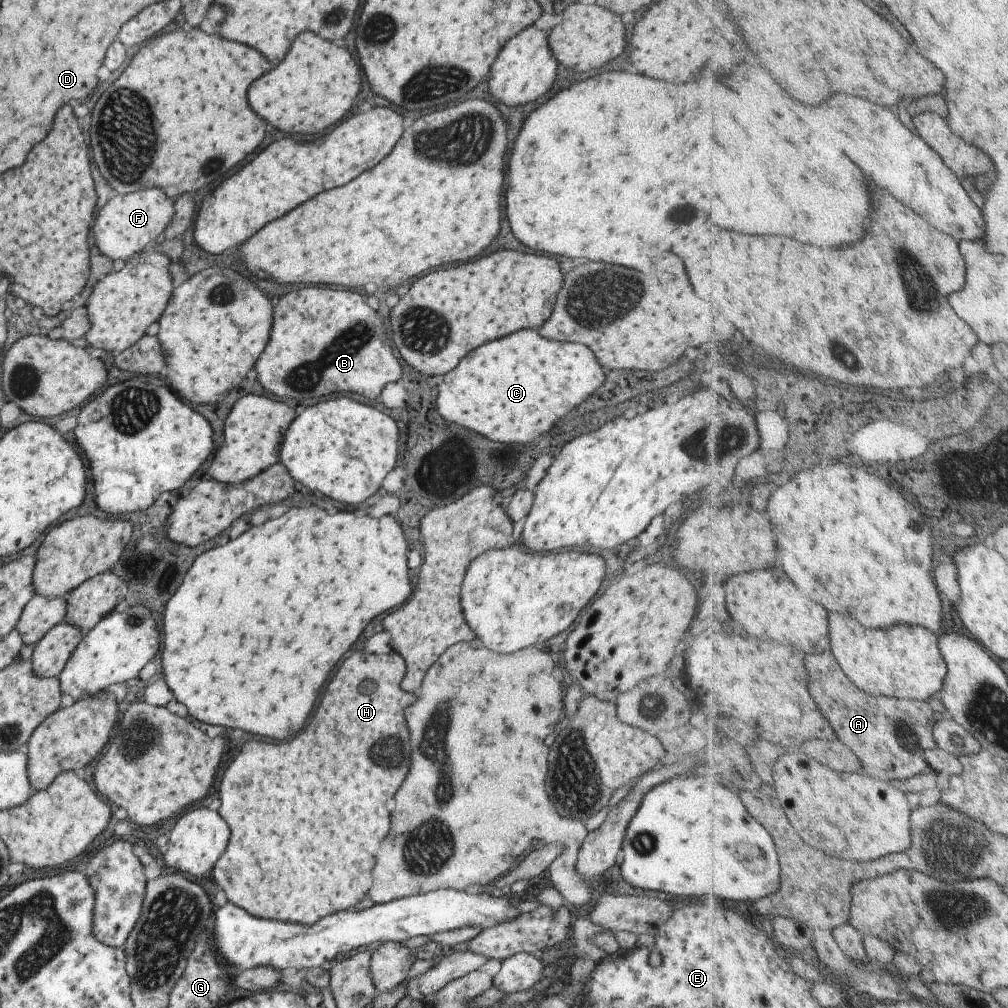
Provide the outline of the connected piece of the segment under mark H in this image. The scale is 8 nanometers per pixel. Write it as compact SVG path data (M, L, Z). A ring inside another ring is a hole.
M353 652L345 660L341 660L341 666L337 666L333 678L327 682L323 696L305 724L305 728L287 742L281 744L271 744L271 742L259 742L259 740L249 740L241 746L237 756L227 764L223 770L221 782L219 782L219 816L229 824L229 844L227 848L211 870L212 880L225 894L227 902L243 908L247 914L257 918L271 919L277 916L277 920L289 920L289 922L299 922L299 924L309 924L312 926L319 922L325 914L353 909L357 900L361 896L366 896L367 890L371 887L371 860L375 848L381 844L383 836L387 834L389 828L389 800L393 798L395 790L405 778L407 766L409 766L409 738L407 738L407 726L403 720L403 710L416 702L416 694L403 692L400 687L404 678L403 658L395 652L389 654L365 654L365 652Z

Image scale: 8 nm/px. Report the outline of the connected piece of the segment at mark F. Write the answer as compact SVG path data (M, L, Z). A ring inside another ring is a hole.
M157 188L137 190L133 194L113 196L108 203L97 212L95 225L91 226L91 234L97 251L111 261L127 261L135 254L141 253L154 238L161 235L171 220L174 208L173 197L166 197Z

